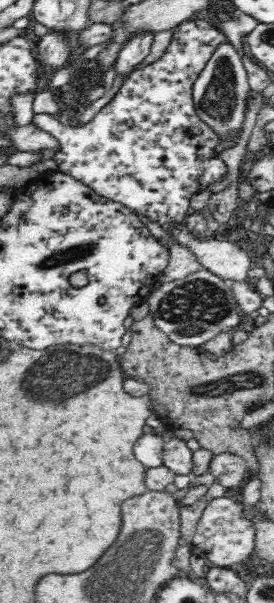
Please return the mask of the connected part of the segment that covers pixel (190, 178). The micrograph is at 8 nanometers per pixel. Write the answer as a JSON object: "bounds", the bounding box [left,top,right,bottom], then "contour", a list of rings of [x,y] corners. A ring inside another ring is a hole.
{"bounds":[32,18,229,235],"contour":[[[194,18],[187,20],[182,24],[179,24],[177,28],[173,28],[173,37],[167,51],[159,61],[138,69],[135,73],[129,75],[129,79],[120,87],[117,94],[113,99],[95,115],[92,119],[83,127],[62,125],[59,122],[57,116],[52,116],[47,113],[41,113],[41,115],[35,115],[32,123],[34,123],[39,129],[51,133],[57,141],[59,141],[60,150],[52,157],[57,162],[58,172],[64,175],[73,177],[78,181],[81,181],[88,188],[91,188],[95,193],[100,196],[105,196],[107,199],[119,202],[123,206],[129,208],[131,212],[135,212],[137,215],[144,215],[149,221],[159,224],[163,229],[166,229],[169,235],[172,235],[172,229],[176,228],[179,224],[184,223],[184,219],[190,213],[189,199],[200,191],[207,190],[211,185],[219,185],[223,183],[223,179],[227,179],[228,168],[221,158],[219,158],[215,148],[224,141],[224,137],[220,137],[218,133],[207,122],[201,120],[197,111],[195,110],[195,102],[193,102],[193,86],[195,81],[199,79],[199,75],[203,73],[203,69],[207,67],[207,63],[211,61],[213,52],[217,52],[217,49],[223,45],[223,43],[229,43],[227,35],[217,30],[215,26],[209,24],[206,20],[200,18]]]}

